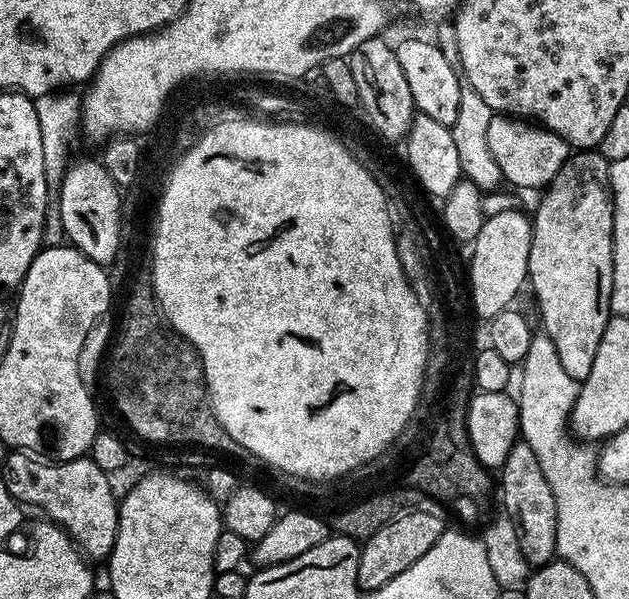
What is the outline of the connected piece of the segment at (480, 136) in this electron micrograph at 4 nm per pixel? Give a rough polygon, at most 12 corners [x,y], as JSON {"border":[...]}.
{"border":[[454,21],[434,41],[461,86],[449,127],[463,176],[482,191],[503,180],[489,150],[495,113],[465,77]]}

